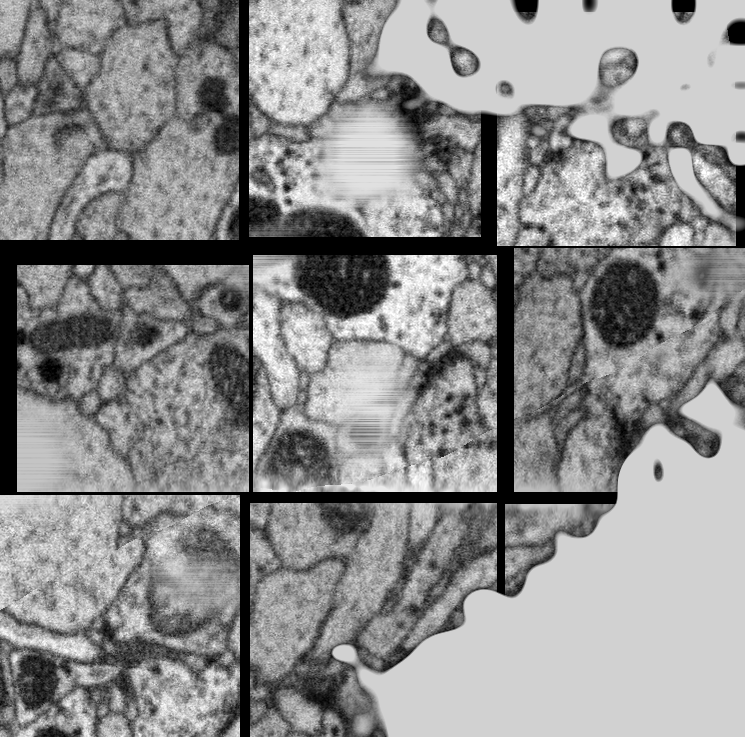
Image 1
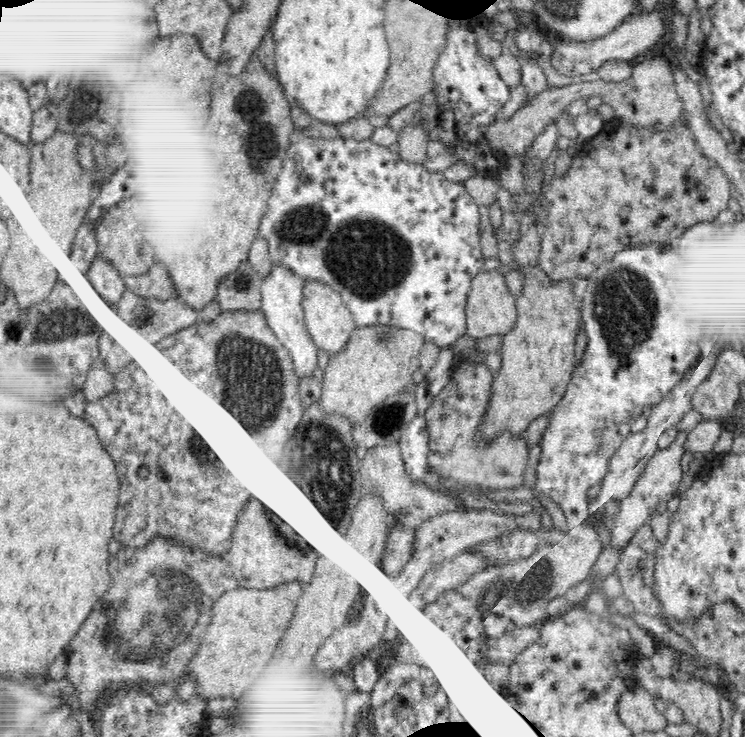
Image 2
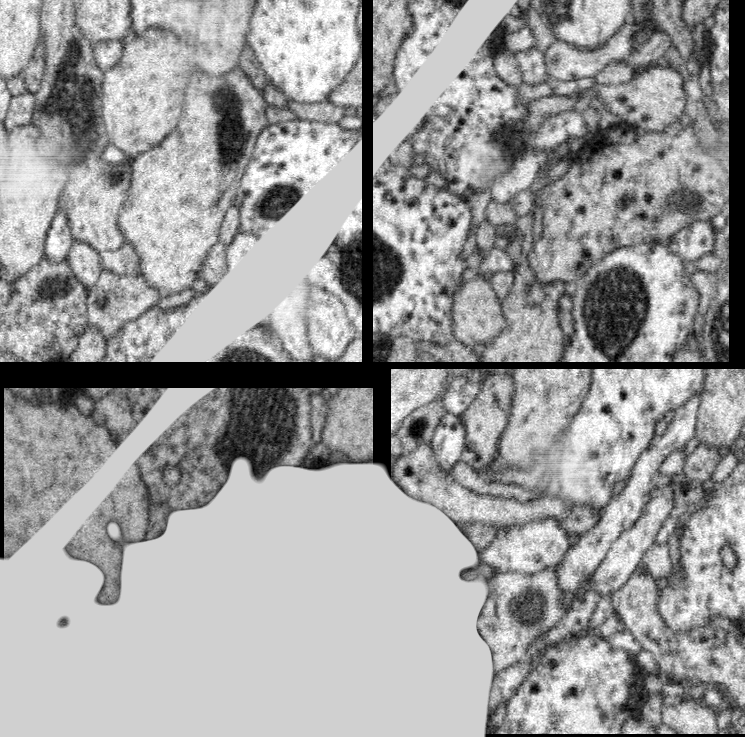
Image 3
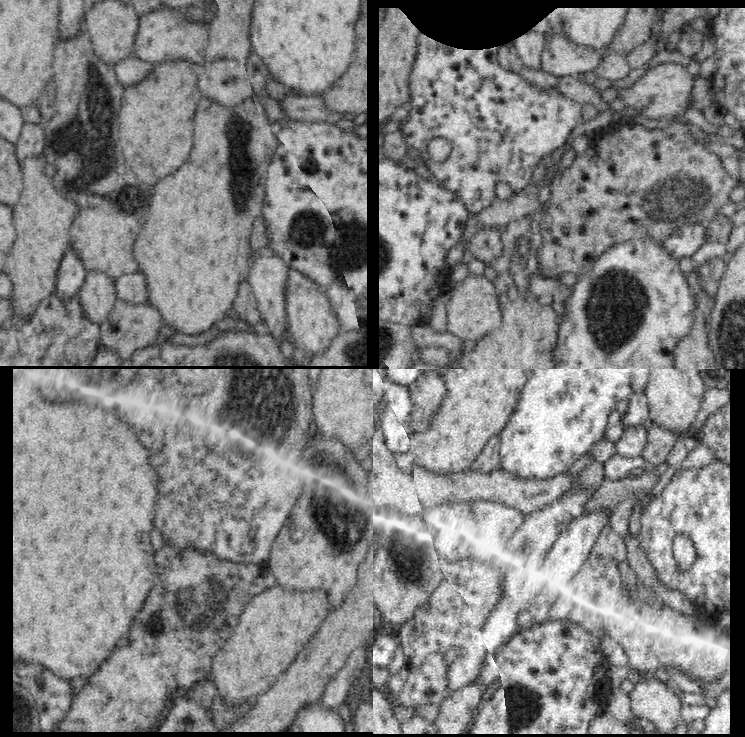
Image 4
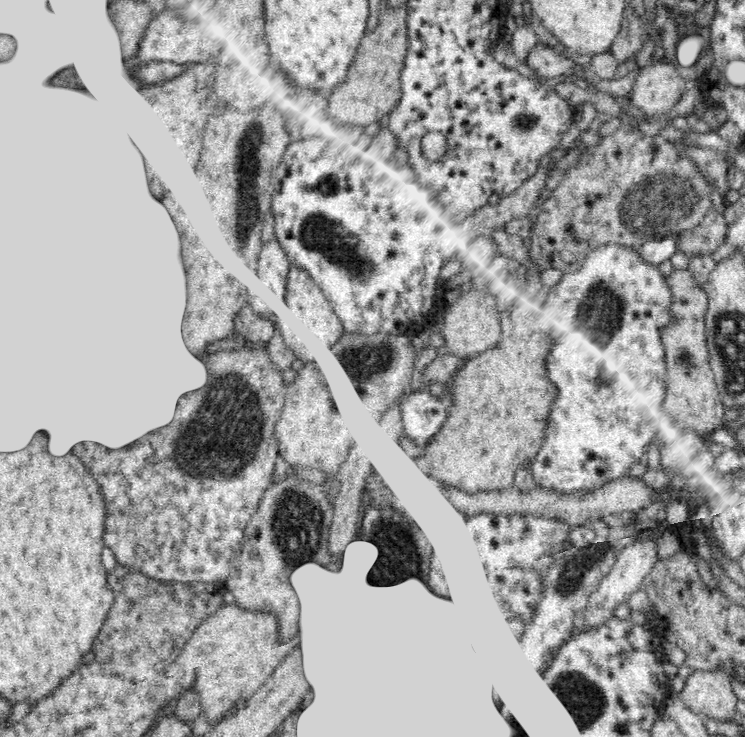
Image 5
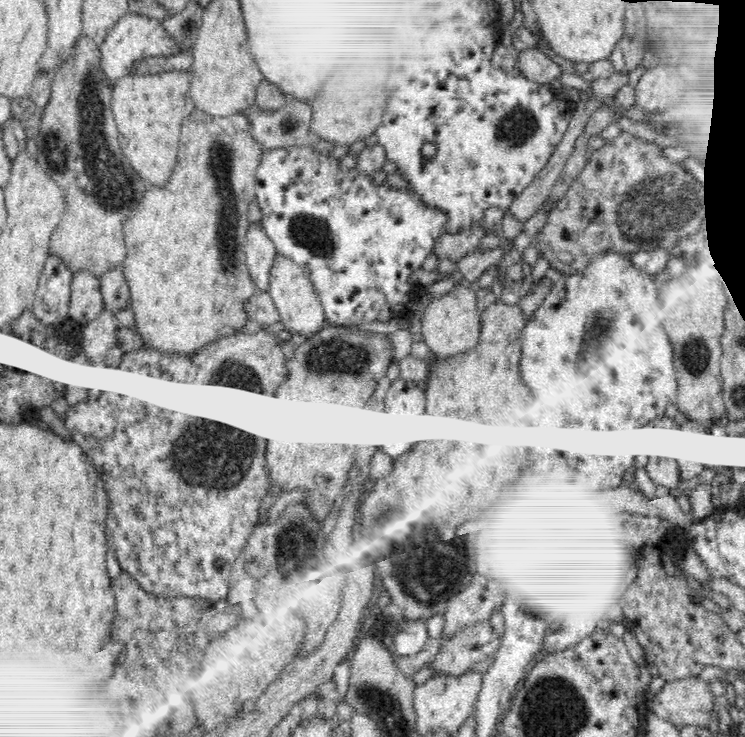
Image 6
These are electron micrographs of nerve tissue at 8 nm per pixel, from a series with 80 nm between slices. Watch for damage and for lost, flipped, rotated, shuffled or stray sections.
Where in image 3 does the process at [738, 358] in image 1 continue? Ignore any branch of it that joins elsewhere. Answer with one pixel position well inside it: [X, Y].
[580, 562]

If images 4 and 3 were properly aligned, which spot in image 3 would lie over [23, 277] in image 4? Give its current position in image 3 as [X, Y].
[7, 255]

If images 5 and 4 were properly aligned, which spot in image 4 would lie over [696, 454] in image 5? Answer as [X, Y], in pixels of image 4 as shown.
[675, 449]

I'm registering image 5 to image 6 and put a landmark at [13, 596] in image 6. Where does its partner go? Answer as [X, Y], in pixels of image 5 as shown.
[10, 594]

